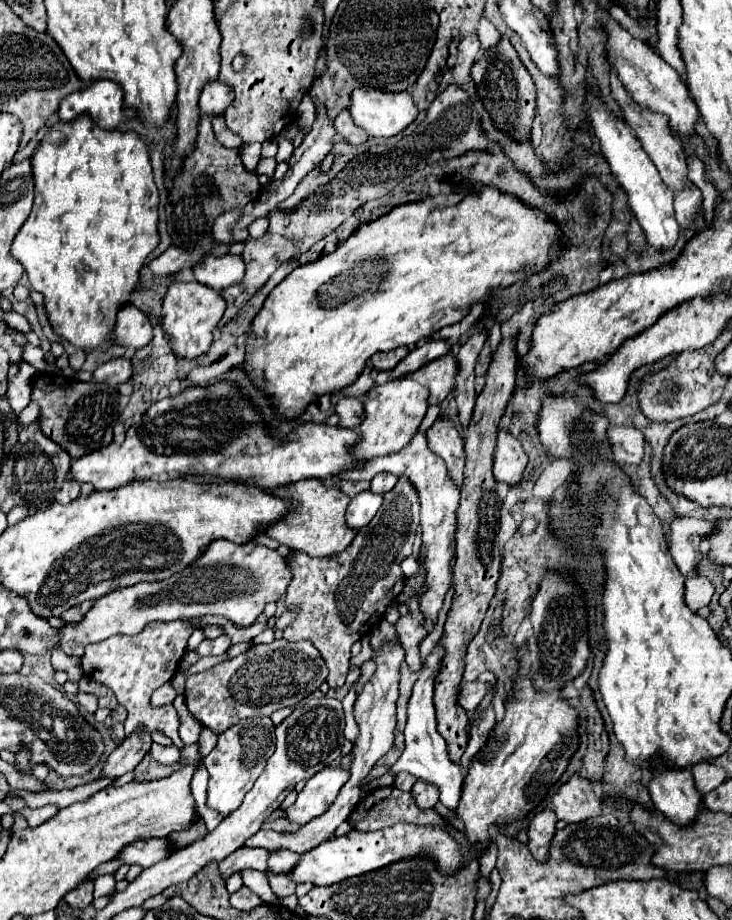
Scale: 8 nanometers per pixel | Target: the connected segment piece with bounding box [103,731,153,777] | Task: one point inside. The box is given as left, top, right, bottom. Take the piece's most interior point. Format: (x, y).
(130, 753)

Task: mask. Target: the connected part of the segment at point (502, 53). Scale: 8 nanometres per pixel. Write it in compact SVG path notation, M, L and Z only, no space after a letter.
M501 37L501 41L493 47L493 53L485 53L477 57L475 65L471 67L471 77L477 87L477 95L481 103L491 115L495 129L499 129L501 133L505 133L509 139L517 143L529 141L533 119L535 119L535 105L537 105L535 83L507 37Z

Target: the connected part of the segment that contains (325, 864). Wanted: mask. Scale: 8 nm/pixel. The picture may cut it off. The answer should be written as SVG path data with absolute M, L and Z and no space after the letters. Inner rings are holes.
M397 823L379 831L353 829L343 837L323 841L313 851L301 855L301 861L289 873L289 879L293 879L295 883L309 881L313 885L333 885L355 875L365 875L369 871L383 869L399 859L413 859L419 855L431 855L439 871L447 871L449 875L453 875L459 867L463 867L463 863L467 863L465 851L459 847L457 839L451 839L451 835L447 835L447 827L423 827L423 825Z

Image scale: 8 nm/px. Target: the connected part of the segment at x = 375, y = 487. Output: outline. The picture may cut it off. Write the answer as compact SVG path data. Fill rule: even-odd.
M379 473L371 479L371 491L373 493L387 493L387 491L391 491L391 487L395 487L395 483L397 483L395 475Z

